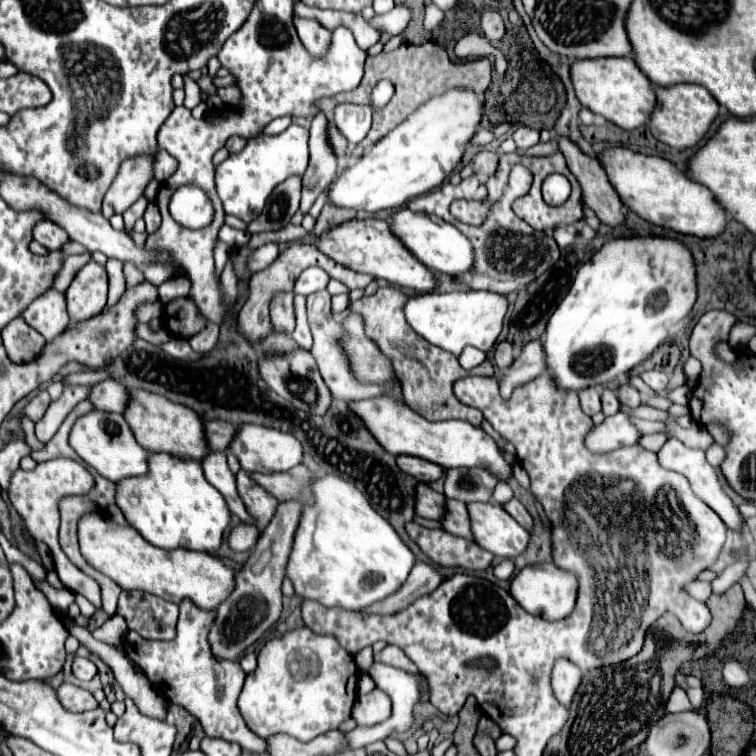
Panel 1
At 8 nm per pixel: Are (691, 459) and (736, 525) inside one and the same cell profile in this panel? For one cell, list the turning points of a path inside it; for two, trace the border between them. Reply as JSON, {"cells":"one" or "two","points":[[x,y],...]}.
{"cells":"one","points":[[711,485]]}

